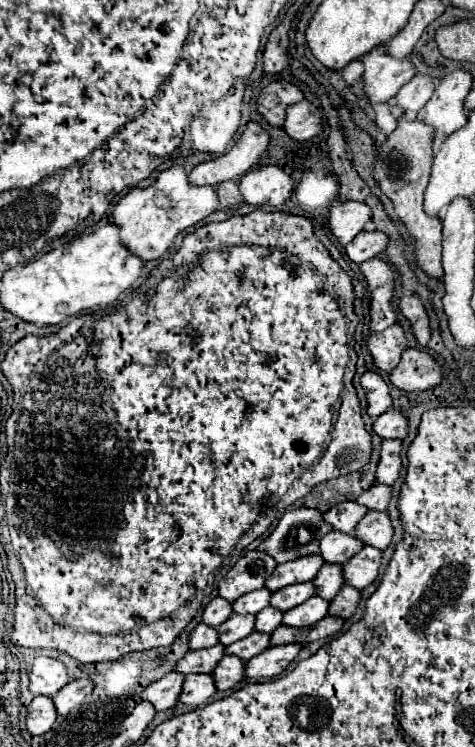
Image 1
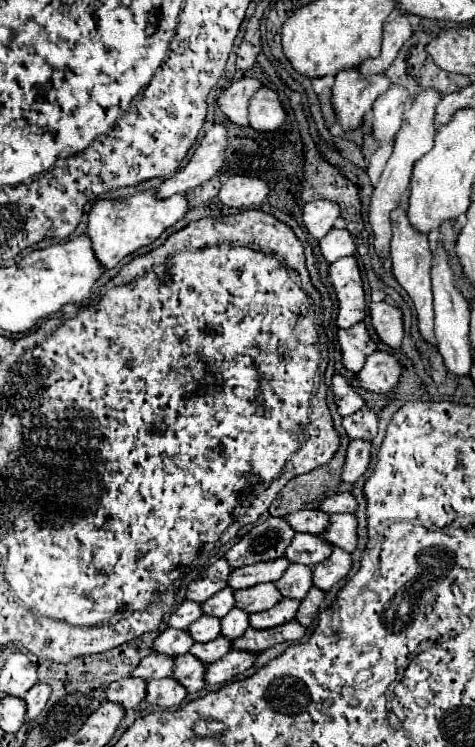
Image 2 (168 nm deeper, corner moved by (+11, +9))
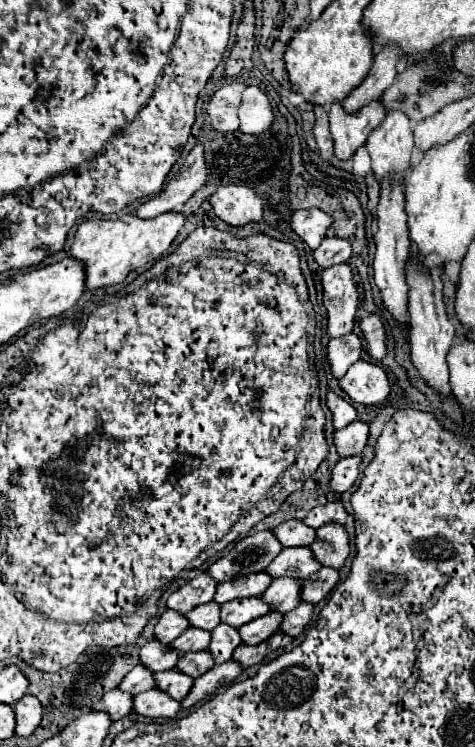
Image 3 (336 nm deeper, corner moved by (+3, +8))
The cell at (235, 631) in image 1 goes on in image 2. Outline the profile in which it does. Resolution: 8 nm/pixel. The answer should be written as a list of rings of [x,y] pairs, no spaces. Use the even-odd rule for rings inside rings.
[[[199,617],[193,625],[189,625],[189,635],[193,637],[193,641],[197,643],[205,643],[205,641],[213,641],[215,637],[219,637],[221,631],[221,621],[215,617]]]

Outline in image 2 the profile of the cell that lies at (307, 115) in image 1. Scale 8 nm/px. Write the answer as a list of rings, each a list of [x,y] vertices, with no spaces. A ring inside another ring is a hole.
[[[259,87],[249,99],[249,127],[255,131],[275,131],[283,125],[287,113],[275,91]]]

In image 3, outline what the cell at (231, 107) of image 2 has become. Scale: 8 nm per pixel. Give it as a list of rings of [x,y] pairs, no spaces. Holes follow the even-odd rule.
[[[233,82],[223,88],[219,88],[209,106],[207,114],[211,120],[211,126],[221,132],[237,132],[239,130],[239,118],[237,118],[237,106],[241,106],[241,94],[247,88],[245,82]]]

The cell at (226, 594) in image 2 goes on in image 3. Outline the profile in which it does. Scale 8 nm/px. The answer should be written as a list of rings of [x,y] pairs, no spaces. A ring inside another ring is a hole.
[[[207,602],[197,606],[195,610],[191,610],[189,614],[185,614],[187,620],[191,622],[191,626],[195,628],[203,628],[203,630],[213,630],[215,626],[221,624],[221,606],[217,602]]]

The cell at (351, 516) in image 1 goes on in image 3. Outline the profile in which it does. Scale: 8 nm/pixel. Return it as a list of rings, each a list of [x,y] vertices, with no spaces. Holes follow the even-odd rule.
[[[287,520],[281,522],[275,530],[275,536],[279,538],[279,542],[283,546],[309,546],[313,544],[313,538],[317,538],[317,530],[313,530],[311,526],[305,526],[303,520]]]

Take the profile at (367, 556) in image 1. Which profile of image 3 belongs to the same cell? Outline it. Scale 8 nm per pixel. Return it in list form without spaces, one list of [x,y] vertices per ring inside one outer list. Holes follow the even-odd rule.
[[[323,566],[319,572],[311,574],[307,580],[303,580],[301,598],[305,602],[321,602],[331,594],[331,590],[339,584],[339,570],[333,570],[331,566]]]

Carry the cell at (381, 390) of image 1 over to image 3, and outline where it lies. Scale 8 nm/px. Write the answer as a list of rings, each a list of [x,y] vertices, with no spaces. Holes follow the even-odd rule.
[[[333,390],[327,394],[327,406],[333,412],[333,426],[335,426],[335,430],[341,430],[341,428],[349,426],[357,418],[355,406],[351,402],[347,402],[345,398],[337,396]]]

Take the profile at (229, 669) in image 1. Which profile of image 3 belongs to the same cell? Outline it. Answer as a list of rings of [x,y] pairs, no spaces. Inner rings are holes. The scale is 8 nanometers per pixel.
[[[175,668],[165,672],[155,672],[155,680],[157,680],[157,688],[167,692],[175,700],[183,700],[195,682],[193,678],[189,678],[189,674],[181,674]]]

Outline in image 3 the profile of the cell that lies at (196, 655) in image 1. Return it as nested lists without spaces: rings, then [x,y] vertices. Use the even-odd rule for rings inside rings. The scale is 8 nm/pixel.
[[[141,664],[135,666],[119,684],[121,690],[129,690],[129,694],[139,694],[153,688],[153,670],[145,670]]]

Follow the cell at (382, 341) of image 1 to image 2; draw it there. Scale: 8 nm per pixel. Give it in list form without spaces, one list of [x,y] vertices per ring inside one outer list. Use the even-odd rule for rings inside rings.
[[[357,323],[349,329],[339,329],[337,341],[343,355],[343,367],[351,373],[357,373],[365,363],[365,357],[375,351],[375,343],[367,333],[365,323]]]

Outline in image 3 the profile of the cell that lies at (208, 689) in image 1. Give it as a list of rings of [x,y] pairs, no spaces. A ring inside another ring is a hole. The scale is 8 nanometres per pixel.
[[[151,688],[133,698],[133,710],[149,718],[175,718],[181,710],[181,702],[169,698],[169,694],[163,690]]]

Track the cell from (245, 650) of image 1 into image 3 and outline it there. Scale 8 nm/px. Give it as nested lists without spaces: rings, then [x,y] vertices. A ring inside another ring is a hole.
[[[199,650],[199,652],[189,652],[189,654],[181,654],[179,662],[177,662],[177,670],[199,678],[201,674],[205,674],[209,668],[213,668],[213,654],[209,654],[209,650]]]

